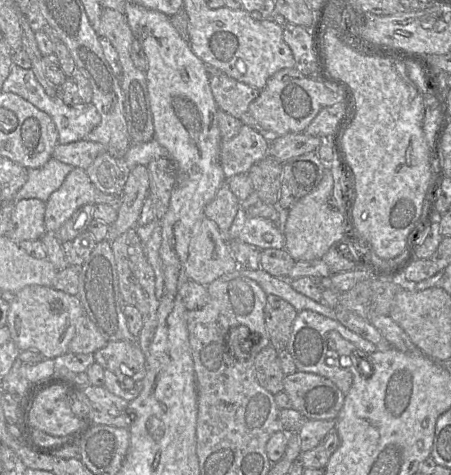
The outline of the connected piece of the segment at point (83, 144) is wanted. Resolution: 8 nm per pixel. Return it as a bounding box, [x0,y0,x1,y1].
[52,140,106,170]

